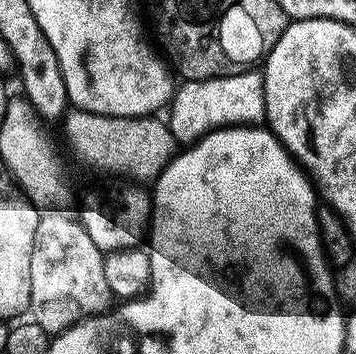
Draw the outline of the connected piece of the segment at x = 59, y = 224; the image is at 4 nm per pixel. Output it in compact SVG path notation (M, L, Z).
M59 210L44 211L39 218L31 267L29 309L34 324L52 334L69 330L74 324L104 315L113 308L109 281L105 278L105 253L93 246L93 238L89 238L78 219L70 220L55 211Z

